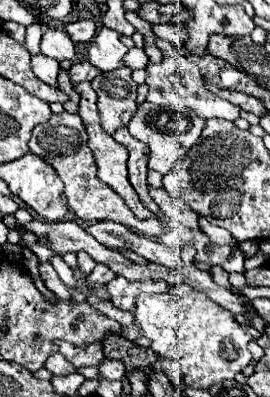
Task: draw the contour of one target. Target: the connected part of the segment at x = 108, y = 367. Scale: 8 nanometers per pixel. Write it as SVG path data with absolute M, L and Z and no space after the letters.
M104 358L100 364L98 364L98 370L104 378L108 380L120 380L124 374L126 374L126 368L120 360L110 360L110 358Z

